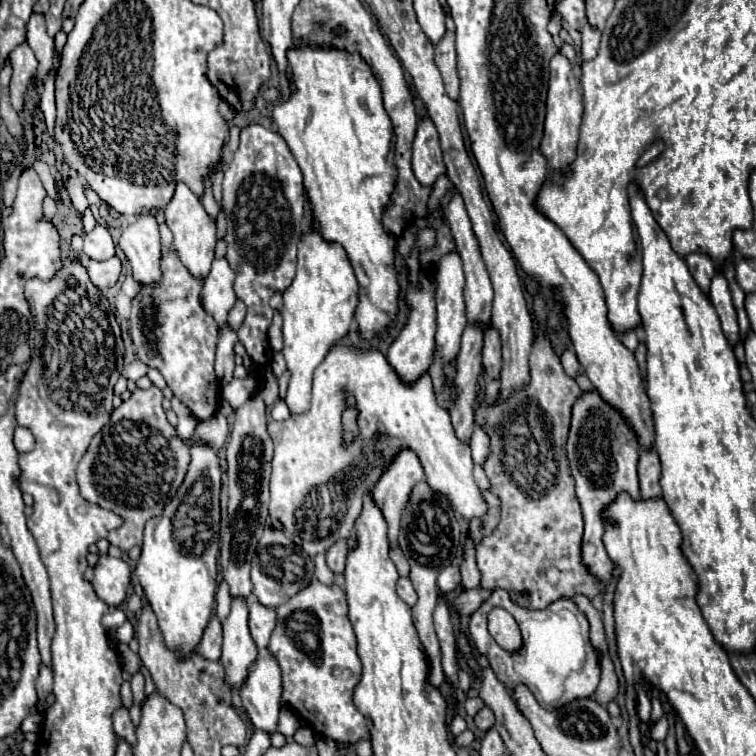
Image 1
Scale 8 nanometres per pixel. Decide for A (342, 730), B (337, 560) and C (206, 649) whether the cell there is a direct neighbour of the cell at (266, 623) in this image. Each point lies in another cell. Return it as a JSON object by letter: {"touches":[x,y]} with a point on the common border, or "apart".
{"A":{"touches":[274,626]},"B":"apart","C":"apart"}

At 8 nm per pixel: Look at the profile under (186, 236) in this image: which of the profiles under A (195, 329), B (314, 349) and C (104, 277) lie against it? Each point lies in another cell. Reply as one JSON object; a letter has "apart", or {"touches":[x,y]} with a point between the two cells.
{"A":{"touches":[185,265]},"B":"apart","C":"apart"}

